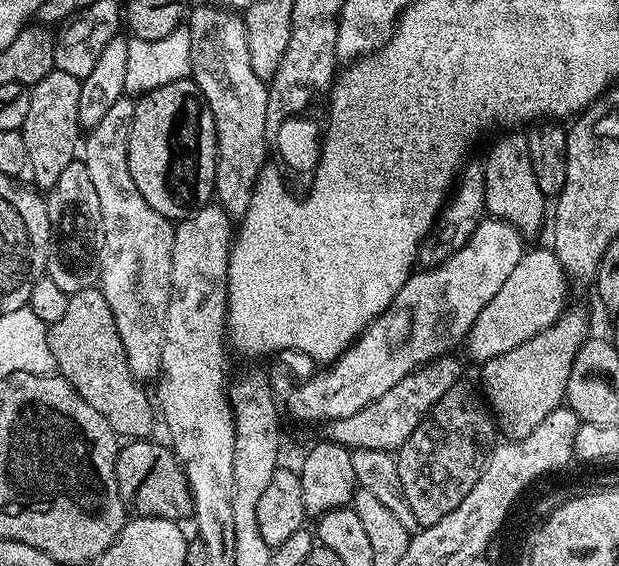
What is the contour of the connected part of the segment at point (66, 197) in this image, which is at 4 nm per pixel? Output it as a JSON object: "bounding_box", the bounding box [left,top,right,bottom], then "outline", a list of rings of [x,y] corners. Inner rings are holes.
{"bounding_box":[45,160,102,295],"outline":[[[75,160],[60,172],[60,180],[45,195],[48,220],[53,237],[50,239],[46,257],[45,277],[64,288],[68,295],[80,292],[89,286],[98,286],[100,260],[102,259],[102,217],[100,199],[88,176],[85,161]]]}

